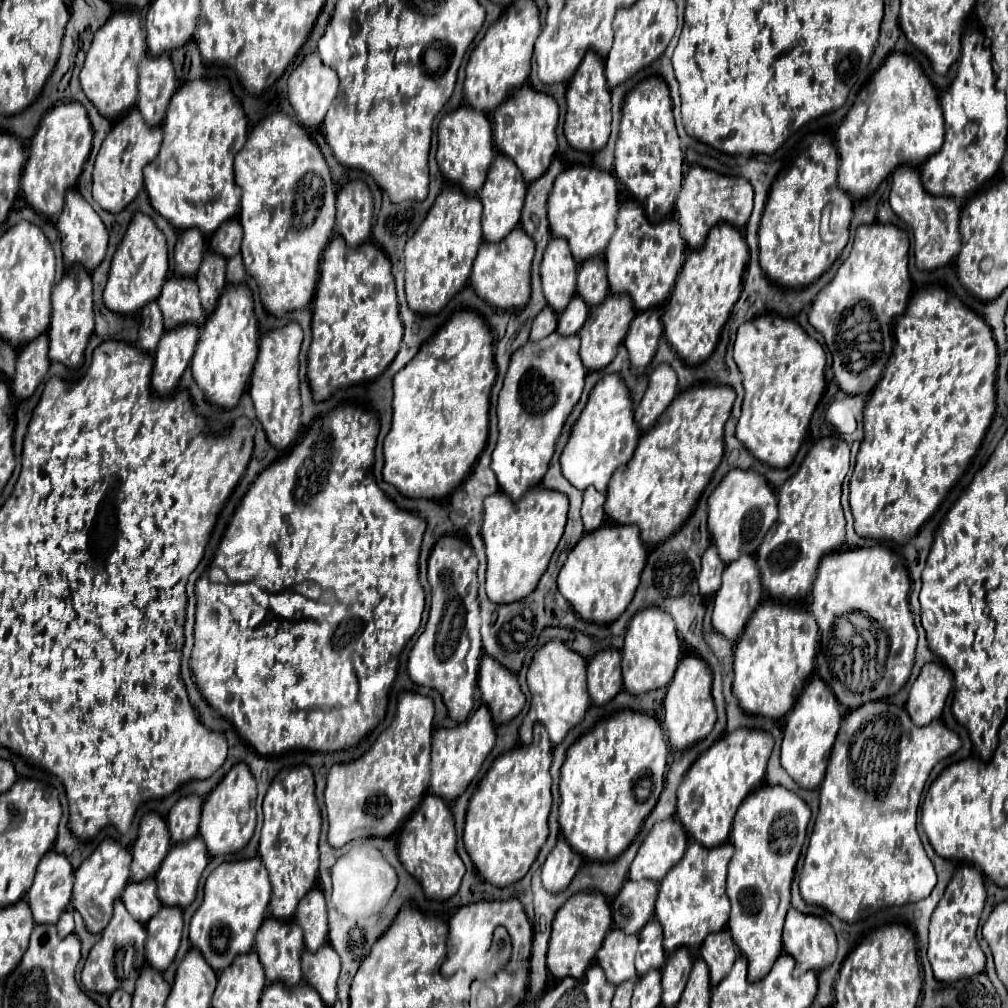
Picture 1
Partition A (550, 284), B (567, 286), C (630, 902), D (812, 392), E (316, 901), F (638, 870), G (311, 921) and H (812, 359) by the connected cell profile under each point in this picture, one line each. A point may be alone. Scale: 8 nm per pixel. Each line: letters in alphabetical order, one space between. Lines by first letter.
A B
C
D H
E G
F

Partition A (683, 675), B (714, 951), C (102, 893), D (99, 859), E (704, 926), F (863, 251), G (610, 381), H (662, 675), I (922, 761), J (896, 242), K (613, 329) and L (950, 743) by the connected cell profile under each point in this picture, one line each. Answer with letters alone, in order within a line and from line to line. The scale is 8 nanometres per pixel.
A
B
C D
E
F J
G
H
I L
K

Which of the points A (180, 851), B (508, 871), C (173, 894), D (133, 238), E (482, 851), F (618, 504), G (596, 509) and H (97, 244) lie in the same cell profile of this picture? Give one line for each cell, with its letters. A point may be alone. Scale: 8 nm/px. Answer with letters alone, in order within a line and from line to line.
A C
B E
D
F
G
H

